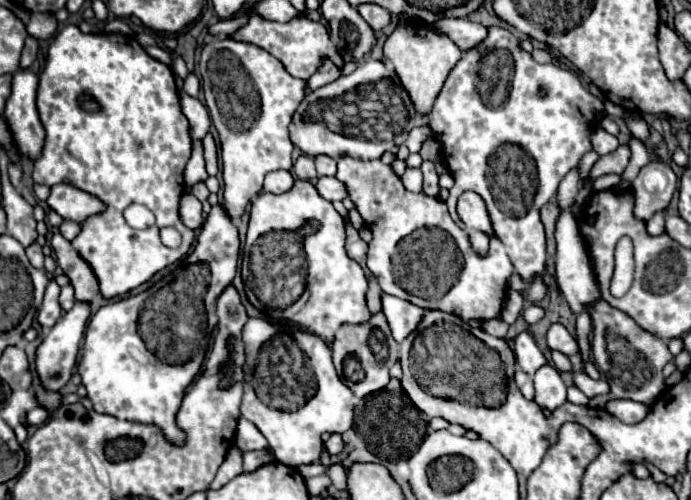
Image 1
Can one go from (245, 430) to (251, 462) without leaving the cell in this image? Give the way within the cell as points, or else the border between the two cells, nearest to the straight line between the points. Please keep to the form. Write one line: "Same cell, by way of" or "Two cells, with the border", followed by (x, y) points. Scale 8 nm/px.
Two cells, with the border (243, 453), (270, 449)

